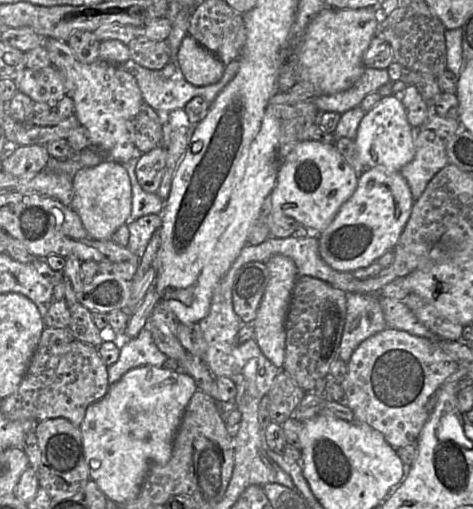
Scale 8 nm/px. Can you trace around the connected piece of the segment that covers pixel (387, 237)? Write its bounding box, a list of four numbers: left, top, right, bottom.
[318,168,414,272]

